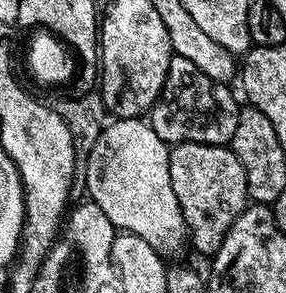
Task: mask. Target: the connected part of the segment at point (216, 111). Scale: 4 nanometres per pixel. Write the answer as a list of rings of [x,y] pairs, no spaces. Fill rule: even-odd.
[[[172,54],[165,85],[150,109],[147,121],[157,137],[168,145],[199,143],[226,146],[230,144],[233,132],[237,129],[240,108],[231,89],[224,83],[213,81],[185,57]]]

